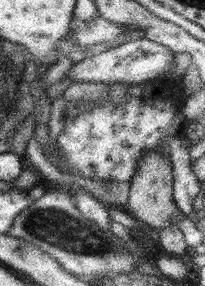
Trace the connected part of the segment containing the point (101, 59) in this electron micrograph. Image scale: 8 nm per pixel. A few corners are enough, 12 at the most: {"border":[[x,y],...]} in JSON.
{"border":[[124,42],[75,63],[76,82],[143,83],[174,73],[173,53]]}

